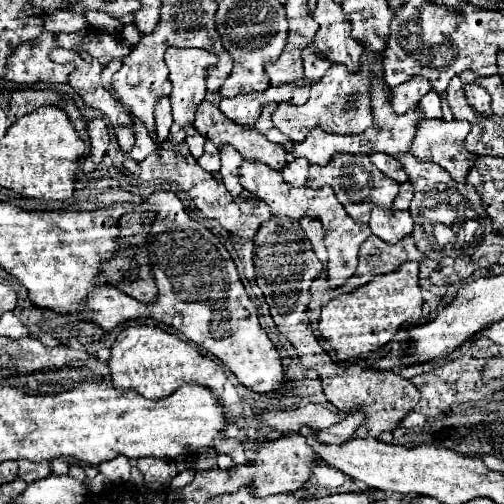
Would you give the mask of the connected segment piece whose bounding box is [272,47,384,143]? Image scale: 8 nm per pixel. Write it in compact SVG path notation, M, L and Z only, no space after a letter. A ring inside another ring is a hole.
M364 47L364 53L360 57L358 71L348 71L346 65L332 63L332 67L326 71L326 75L310 85L310 99L304 105L290 105L280 103L272 115L274 125L290 139L290 141L304 141L312 127L320 125L328 133L362 133L372 125L372 85L376 81L384 81L382 63L376 53ZM362 67L366 69L366 75L362 75Z

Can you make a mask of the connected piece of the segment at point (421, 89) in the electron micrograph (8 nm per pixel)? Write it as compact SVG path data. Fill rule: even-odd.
M410 77L410 81L392 89L392 107L396 113L406 113L414 109L424 93L430 91L430 81L426 77Z

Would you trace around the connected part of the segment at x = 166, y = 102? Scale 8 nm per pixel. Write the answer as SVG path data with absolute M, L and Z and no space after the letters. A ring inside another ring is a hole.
M162 97L158 103L156 103L156 133L158 133L158 139L164 141L170 133L170 127L172 127L172 109L170 109L170 99L168 97Z

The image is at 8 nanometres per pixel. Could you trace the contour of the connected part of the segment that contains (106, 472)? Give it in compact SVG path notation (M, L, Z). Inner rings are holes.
M114 457L110 461L102 461L98 471L112 483L126 483L130 477L130 461L126 457Z

